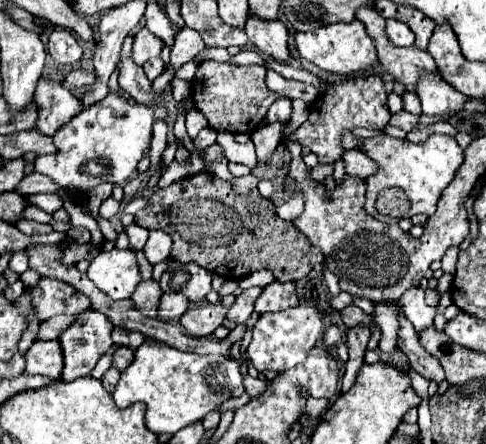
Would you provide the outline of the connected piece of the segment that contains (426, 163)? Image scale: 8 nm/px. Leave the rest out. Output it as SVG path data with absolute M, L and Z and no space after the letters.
M431 134L421 144L413 144L409 140L397 140L391 136L375 136L375 138L365 138L359 150L363 150L371 160L377 162L377 172L367 178L365 210L373 218L385 220L385 222L389 222L391 218L381 216L375 208L375 200L381 190L395 186L407 194L410 210L405 212L405 218L411 218L417 214L431 216L435 212L439 194L451 182L459 164L463 164L463 150L459 148L457 140L453 136L443 136L443 134Z

